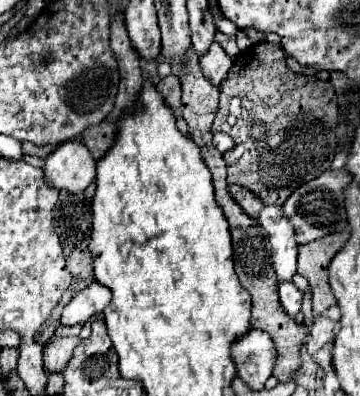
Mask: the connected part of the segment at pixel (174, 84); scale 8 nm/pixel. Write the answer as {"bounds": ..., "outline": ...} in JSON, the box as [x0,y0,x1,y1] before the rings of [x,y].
{"bounds":[156,75,180,111],"outline":[[[168,75],[168,77],[164,77],[164,79],[160,79],[160,83],[156,85],[156,89],[158,89],[158,93],[164,97],[164,103],[172,109],[172,111],[176,111],[178,107],[180,107],[180,79],[178,77],[174,77],[174,75]]]}

